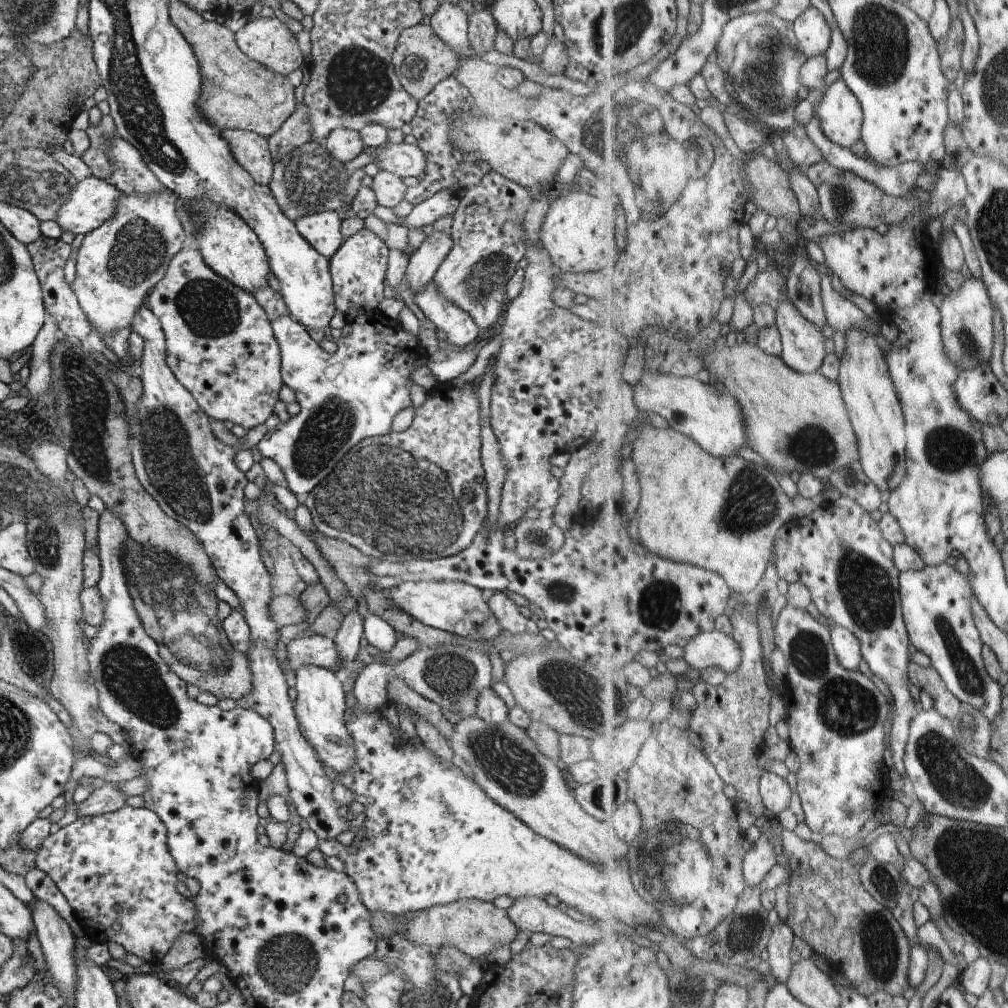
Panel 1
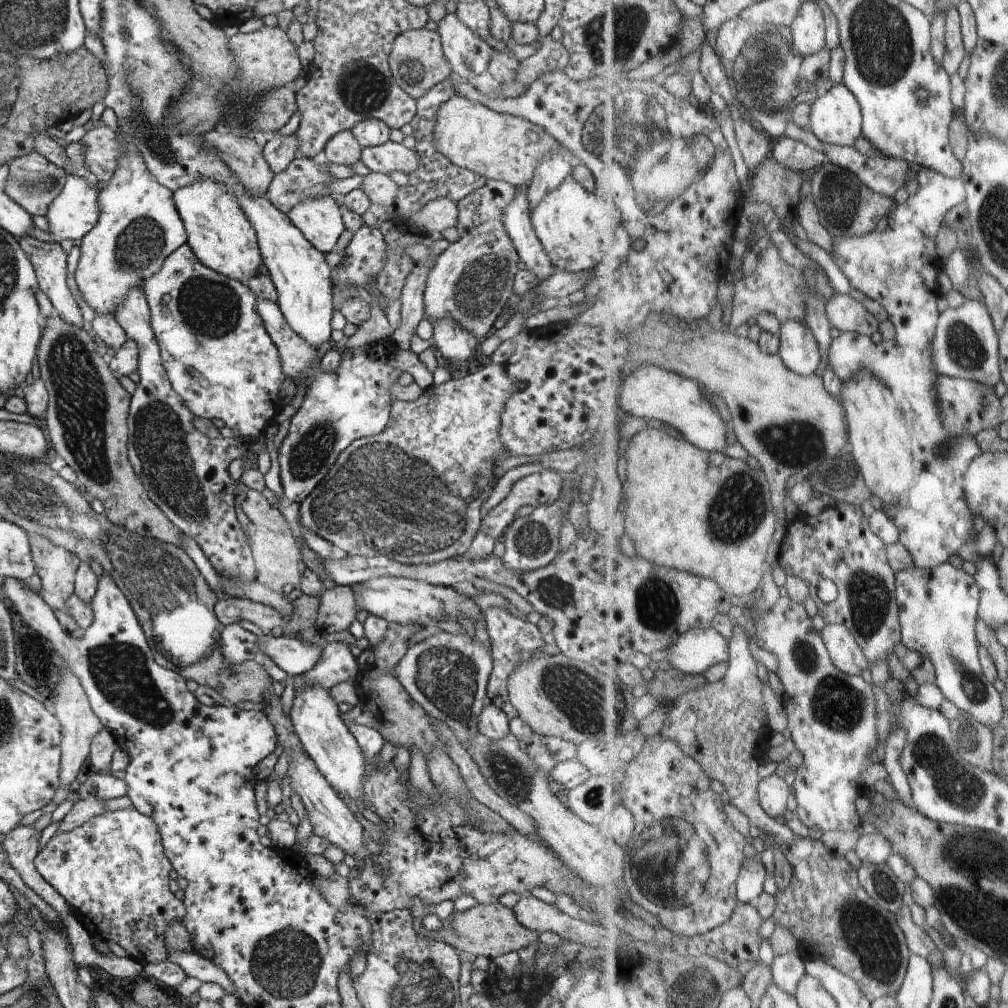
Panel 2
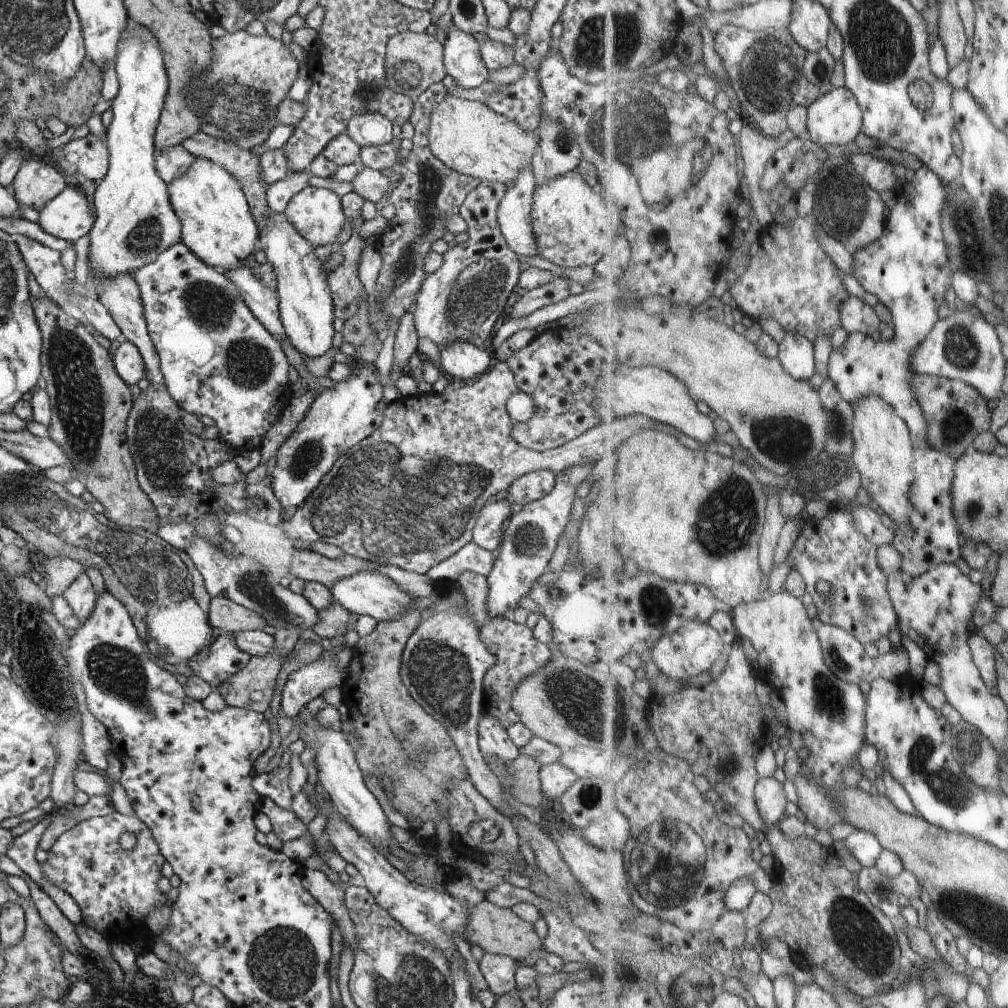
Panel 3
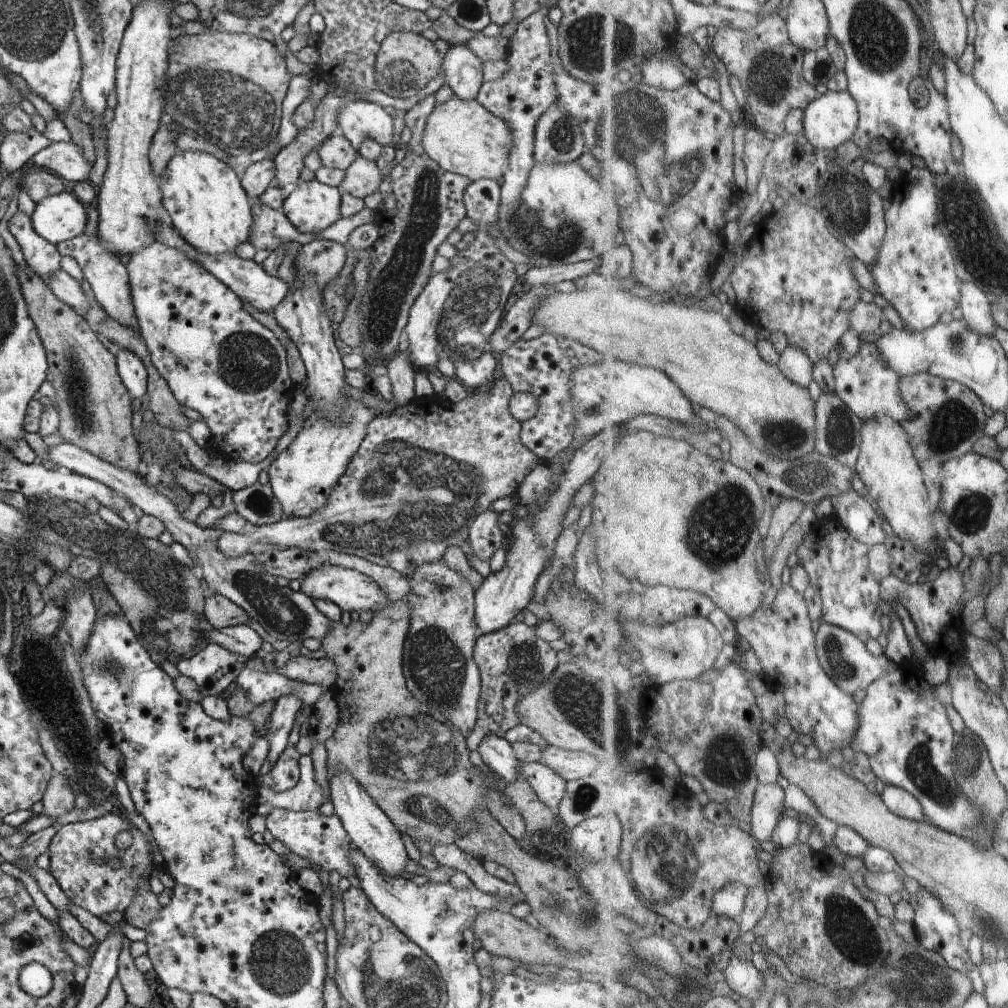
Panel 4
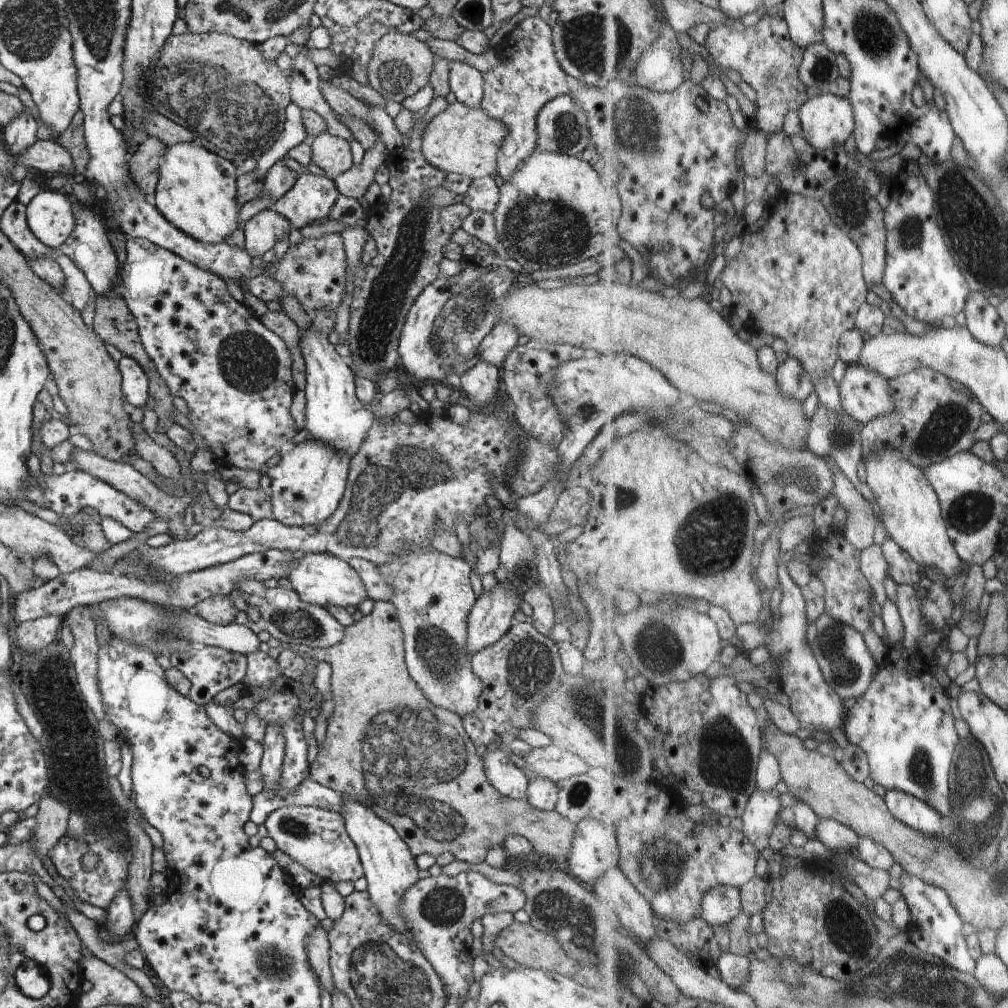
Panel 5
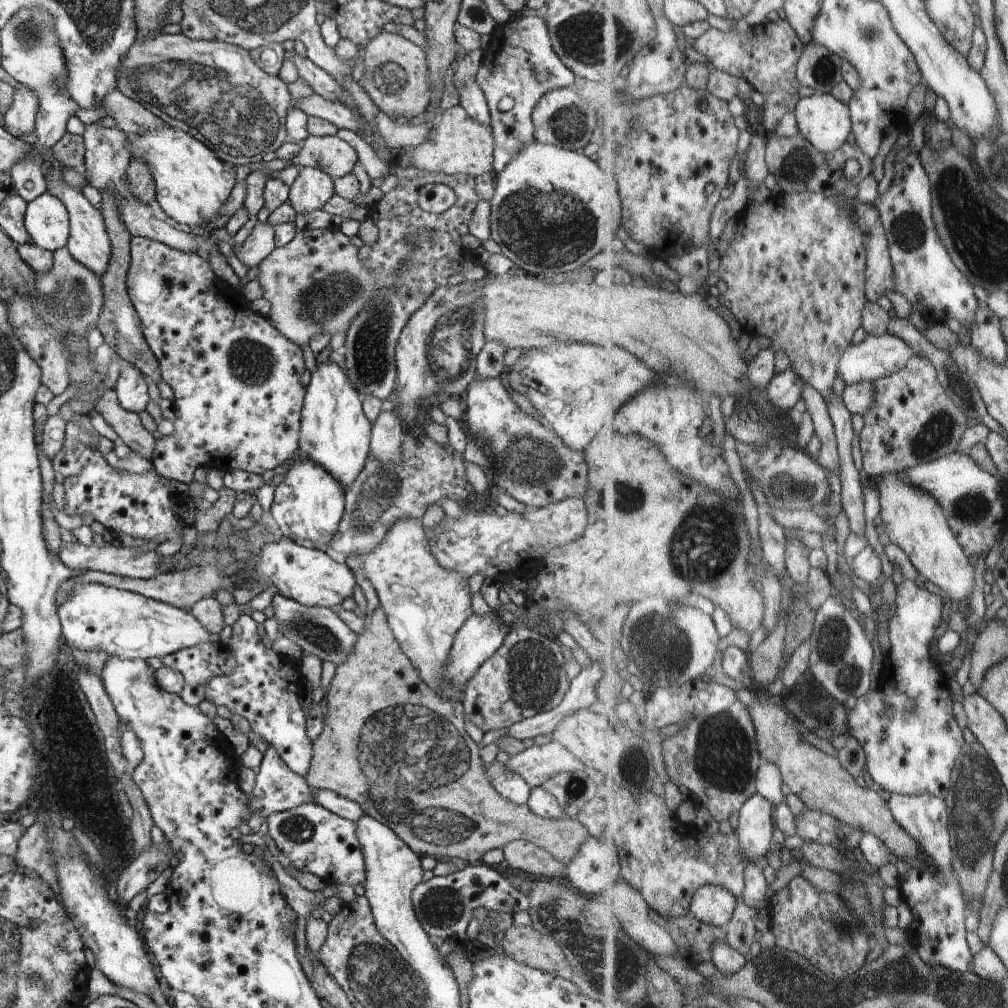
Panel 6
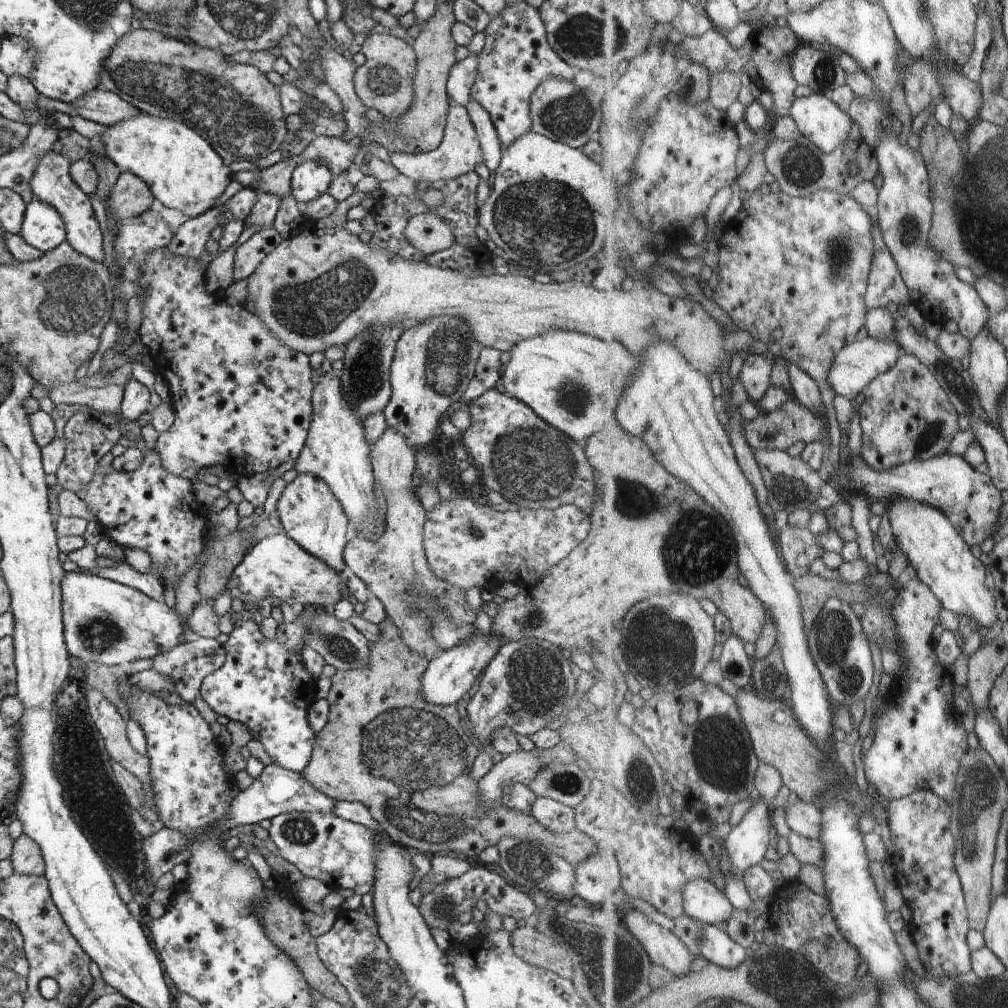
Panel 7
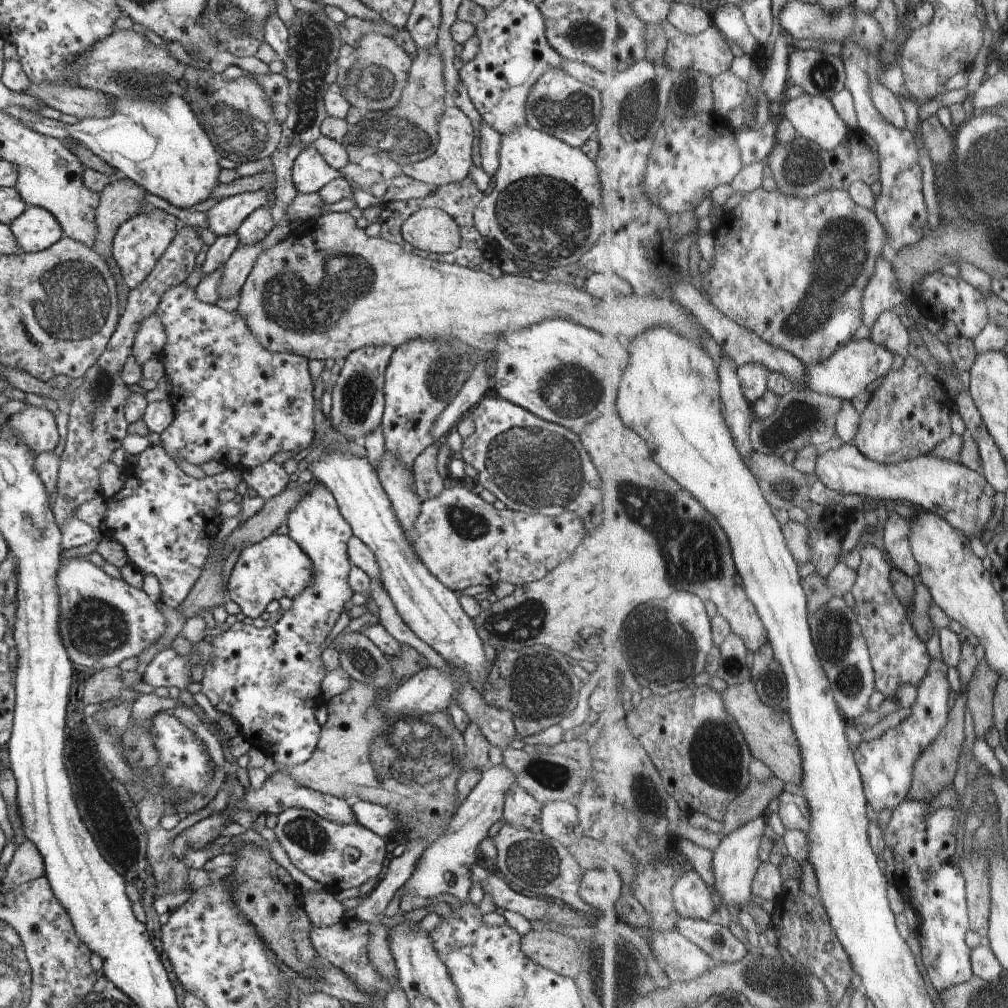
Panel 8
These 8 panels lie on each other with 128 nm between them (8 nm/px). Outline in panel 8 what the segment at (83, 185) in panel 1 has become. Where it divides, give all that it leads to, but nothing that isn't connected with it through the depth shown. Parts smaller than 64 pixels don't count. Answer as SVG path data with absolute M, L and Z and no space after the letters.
M28 207L9 228L17 248L24 253L48 249L64 236L56 218L41 207Z

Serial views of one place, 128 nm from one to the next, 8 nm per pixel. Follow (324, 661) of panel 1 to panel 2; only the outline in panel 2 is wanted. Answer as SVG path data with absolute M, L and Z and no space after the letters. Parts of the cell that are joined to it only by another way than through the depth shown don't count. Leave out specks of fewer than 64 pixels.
M266 635L258 638L258 650L263 650L288 675L299 675L314 668L322 656L324 645L312 644L300 638L286 636L275 638Z

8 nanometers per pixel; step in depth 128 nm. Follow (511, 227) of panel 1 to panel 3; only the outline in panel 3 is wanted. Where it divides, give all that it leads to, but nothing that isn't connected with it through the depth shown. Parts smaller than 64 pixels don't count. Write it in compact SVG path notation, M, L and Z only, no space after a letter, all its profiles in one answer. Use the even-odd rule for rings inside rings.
M481 181L474 190L466 195L460 206L459 214L469 224L467 231L469 238L466 242L448 248L442 254L442 265L433 273L428 273L422 282L422 286L420 286L415 300L416 308L414 309L414 324L419 338L430 340L430 336L440 336L440 332L442 332L440 322L444 322L446 312L448 312L448 298L450 298L452 286L454 286L458 274L472 262L472 254L474 254L474 262L482 260L482 258L502 260L502 258L510 256L510 247L506 244L497 223L497 208L506 194L507 187L501 182ZM472 240L474 240L474 248L472 248Z

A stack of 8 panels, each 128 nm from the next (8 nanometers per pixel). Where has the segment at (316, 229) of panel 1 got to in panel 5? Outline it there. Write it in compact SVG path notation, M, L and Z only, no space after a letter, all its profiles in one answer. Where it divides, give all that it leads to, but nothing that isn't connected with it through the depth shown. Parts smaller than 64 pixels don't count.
M308 172L300 175L294 186L266 209L281 214L291 226L299 230L328 217L339 195L331 178Z

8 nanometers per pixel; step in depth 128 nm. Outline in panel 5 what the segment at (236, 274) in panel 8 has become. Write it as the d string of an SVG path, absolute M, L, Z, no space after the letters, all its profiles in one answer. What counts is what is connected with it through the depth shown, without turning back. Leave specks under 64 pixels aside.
M264 209L242 226L245 249L252 258L268 252L282 238L288 239L290 223L281 214Z

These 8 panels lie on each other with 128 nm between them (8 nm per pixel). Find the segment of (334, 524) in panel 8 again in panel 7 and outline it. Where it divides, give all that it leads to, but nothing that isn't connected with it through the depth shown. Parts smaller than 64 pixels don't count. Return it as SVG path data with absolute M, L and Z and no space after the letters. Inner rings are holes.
M310 473L298 474L287 484L276 504L276 510L284 527L284 532L296 541L296 544L314 555L318 560L326 562L336 572L343 572L346 532L348 532L348 517L342 504L334 496L330 486L318 475ZM303 606L297 613L296 620L279 623L276 638L272 640L264 637L260 632L260 626L253 619L238 619L229 634L228 641L224 644L226 654L224 664L206 676L200 687L201 696L214 712L246 724L253 738L262 742L274 764L297 773L301 773L308 766L312 752L319 742L308 723L308 709L315 699L316 680L304 666L302 658L303 648L306 645L304 634L308 630L310 620L314 620L316 614L328 610L329 608L325 609L324 606Z

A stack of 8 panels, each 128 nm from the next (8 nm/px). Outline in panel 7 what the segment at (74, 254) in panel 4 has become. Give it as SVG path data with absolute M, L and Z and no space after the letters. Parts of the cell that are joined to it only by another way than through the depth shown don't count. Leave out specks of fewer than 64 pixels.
M53 150L44 154L34 170L34 176L30 180L30 188L34 198L38 198L44 202L48 202L58 210L66 228L66 241L78 252L86 258L92 258L94 262L103 264L104 247L103 235L100 225L94 215L92 202L90 202L89 194L82 192L74 180L70 176L70 162L68 158L58 154Z

